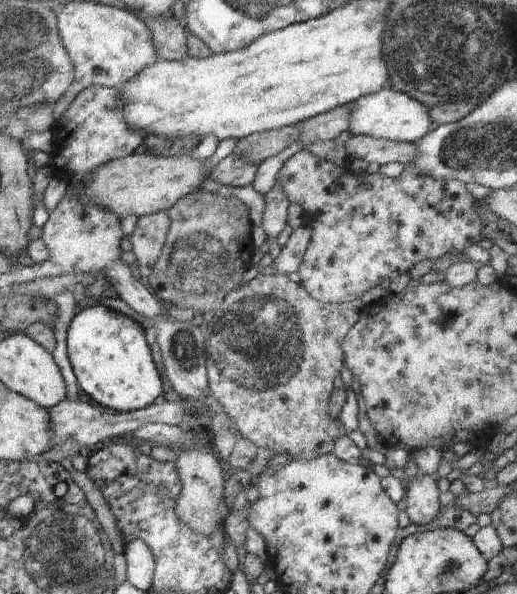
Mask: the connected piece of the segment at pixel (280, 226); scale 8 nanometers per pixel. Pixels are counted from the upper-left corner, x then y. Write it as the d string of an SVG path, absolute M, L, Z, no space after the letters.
M278 182L272 185L272 189L263 198L266 201L266 211L264 211L261 225L266 233L268 244L271 245L269 254L274 259L280 255L280 249L277 247L276 241L278 241L280 233L287 227L290 204Z

